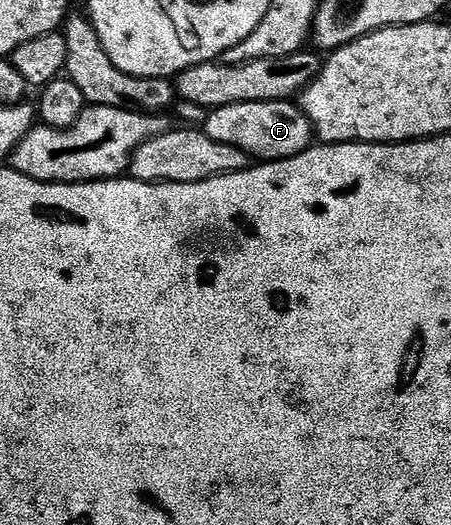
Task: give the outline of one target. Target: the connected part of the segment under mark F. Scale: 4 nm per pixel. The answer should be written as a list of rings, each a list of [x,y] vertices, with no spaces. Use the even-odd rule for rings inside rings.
[[[249,101],[214,108],[208,115],[211,116],[205,130],[210,139],[221,141],[221,145],[233,145],[255,161],[288,159],[307,150],[313,143],[311,122],[295,101]]]

